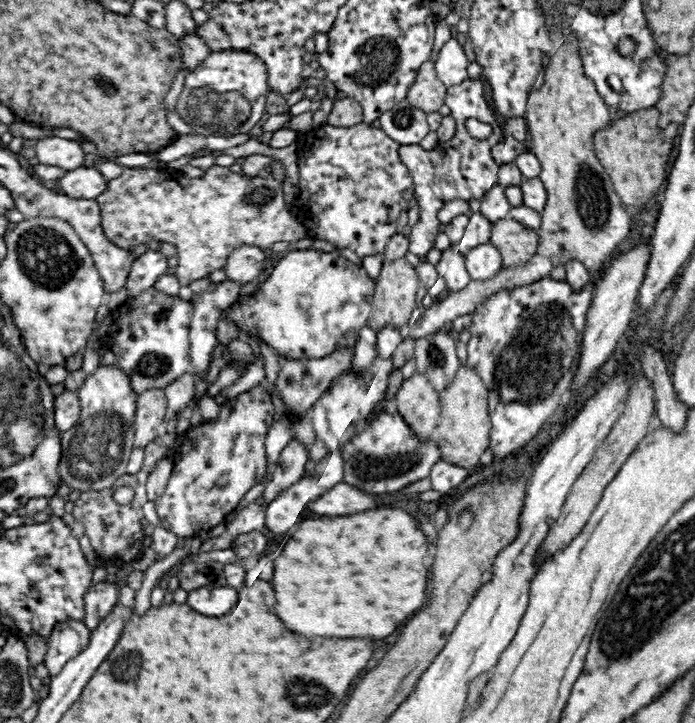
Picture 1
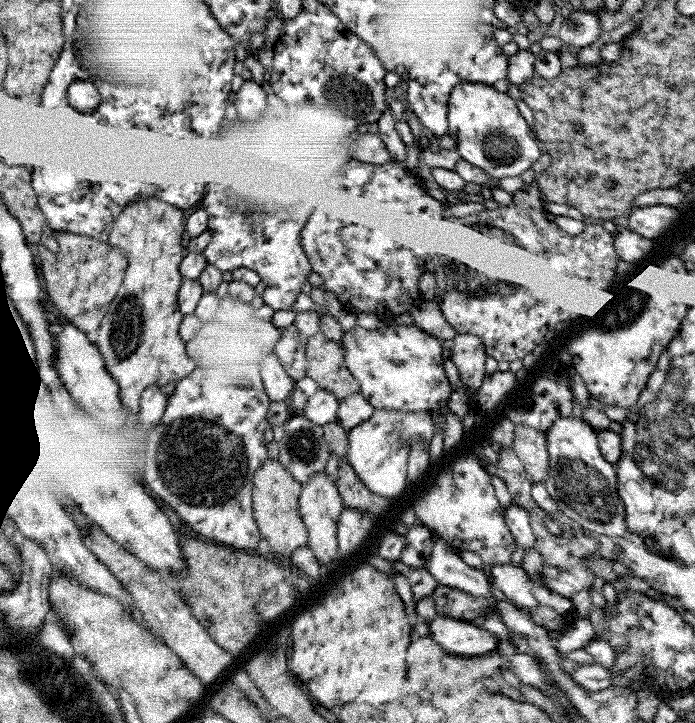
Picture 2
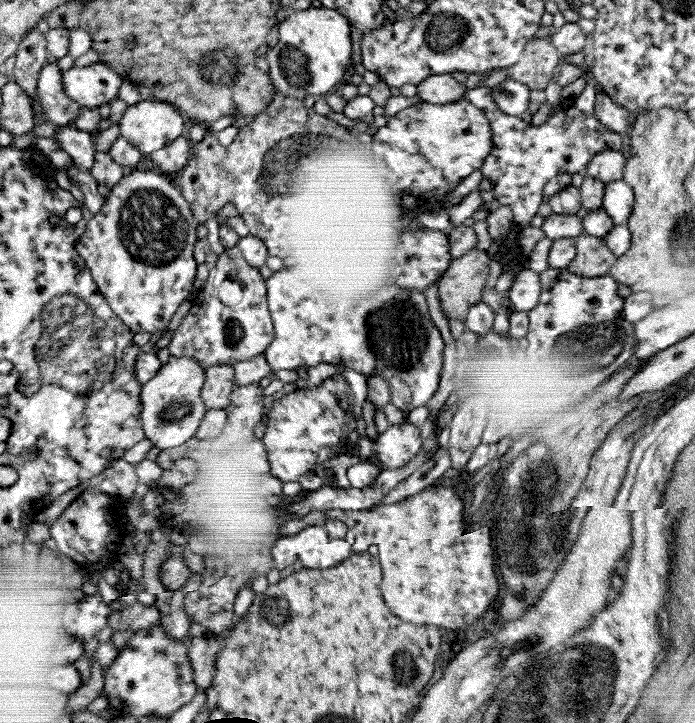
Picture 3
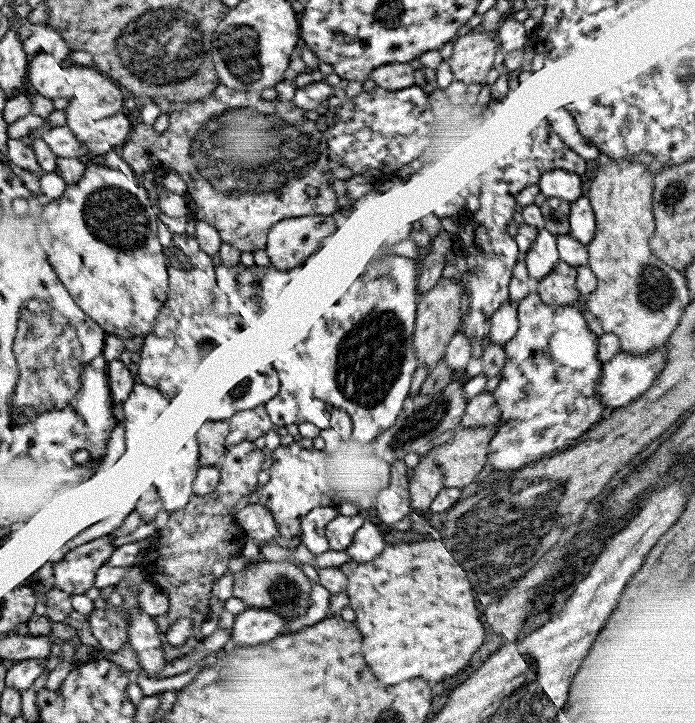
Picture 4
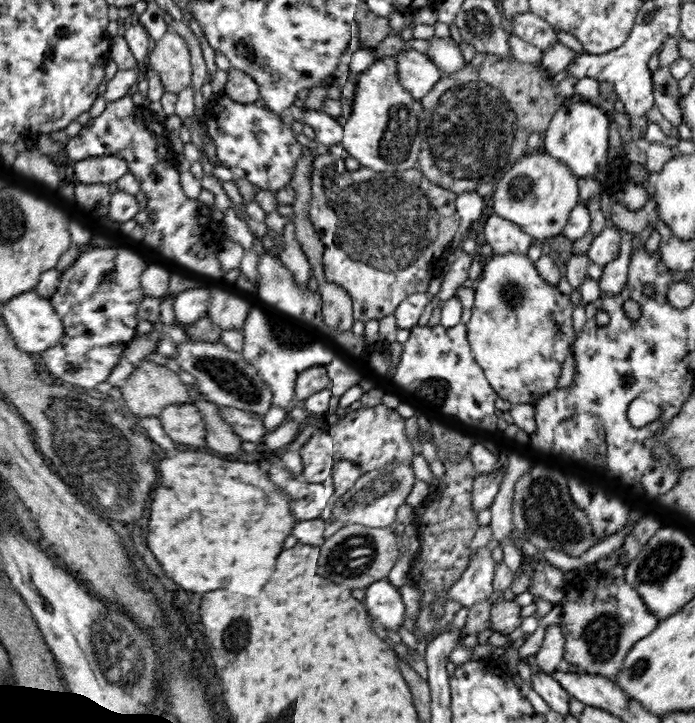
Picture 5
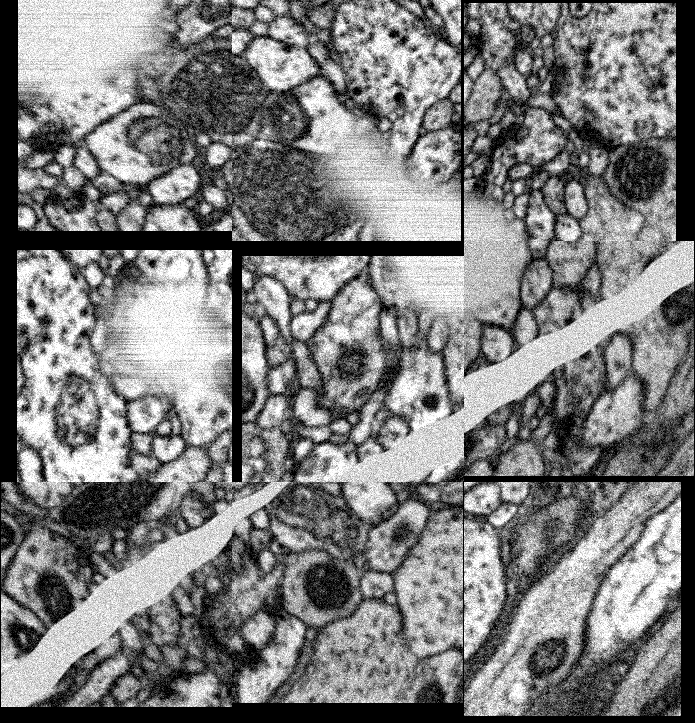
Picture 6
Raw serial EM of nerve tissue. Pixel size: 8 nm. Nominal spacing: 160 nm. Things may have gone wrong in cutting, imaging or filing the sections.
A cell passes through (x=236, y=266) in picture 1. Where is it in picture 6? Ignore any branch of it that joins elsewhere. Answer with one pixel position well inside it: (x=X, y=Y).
(x=350, y=345)

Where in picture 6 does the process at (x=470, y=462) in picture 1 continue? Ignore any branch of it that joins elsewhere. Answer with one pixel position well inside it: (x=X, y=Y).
(x=521, y=467)

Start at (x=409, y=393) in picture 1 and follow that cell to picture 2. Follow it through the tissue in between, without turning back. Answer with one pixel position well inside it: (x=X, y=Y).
(x=320, y=503)

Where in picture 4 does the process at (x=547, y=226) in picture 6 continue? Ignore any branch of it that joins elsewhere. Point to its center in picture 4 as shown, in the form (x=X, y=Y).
(x=544, y=254)

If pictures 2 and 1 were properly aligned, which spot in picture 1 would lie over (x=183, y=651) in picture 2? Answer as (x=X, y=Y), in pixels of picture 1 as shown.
(x=557, y=547)

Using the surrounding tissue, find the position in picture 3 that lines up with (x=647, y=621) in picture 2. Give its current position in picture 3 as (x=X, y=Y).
(x=104, y=504)

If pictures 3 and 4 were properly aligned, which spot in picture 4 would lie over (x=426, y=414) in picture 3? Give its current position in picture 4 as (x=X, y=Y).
(x=385, y=445)

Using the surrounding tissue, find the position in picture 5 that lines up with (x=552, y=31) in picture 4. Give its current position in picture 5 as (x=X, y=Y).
(x=100, y=37)

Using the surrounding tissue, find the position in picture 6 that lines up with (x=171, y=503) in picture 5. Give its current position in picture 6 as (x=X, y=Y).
(x=479, y=571)

